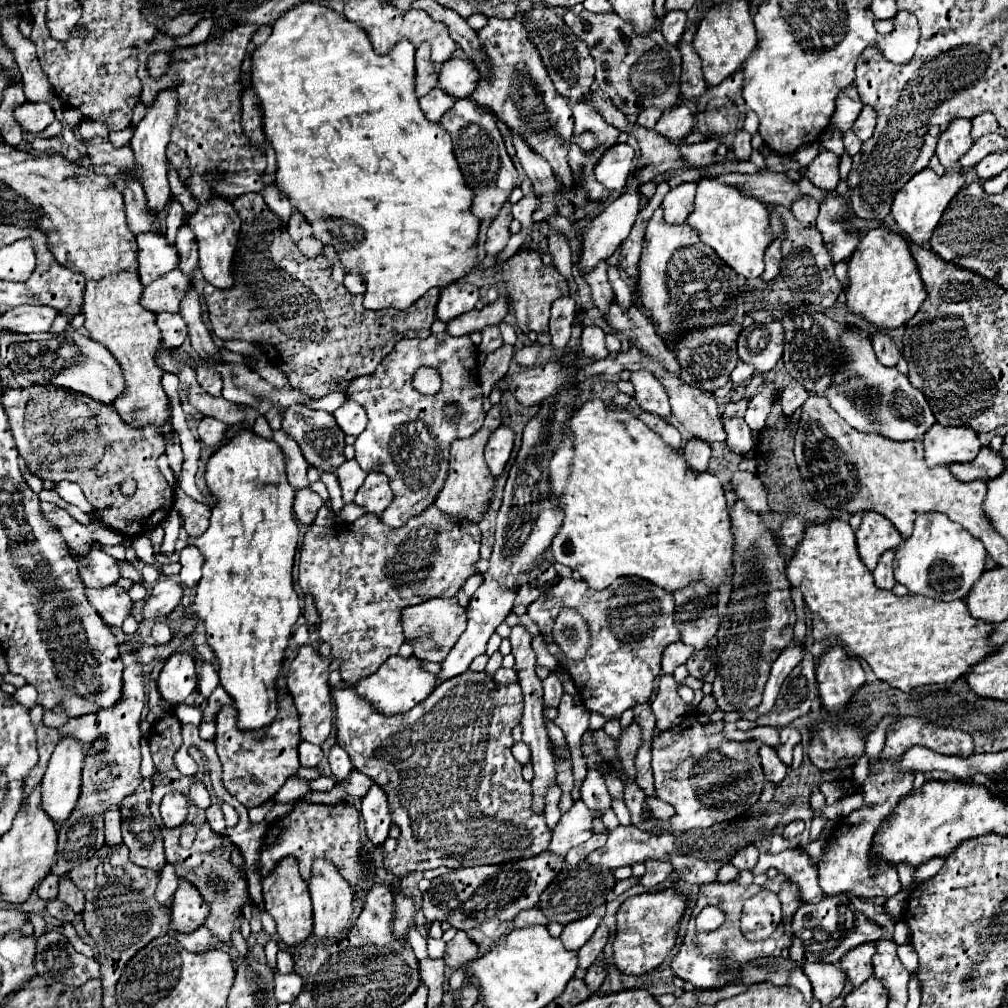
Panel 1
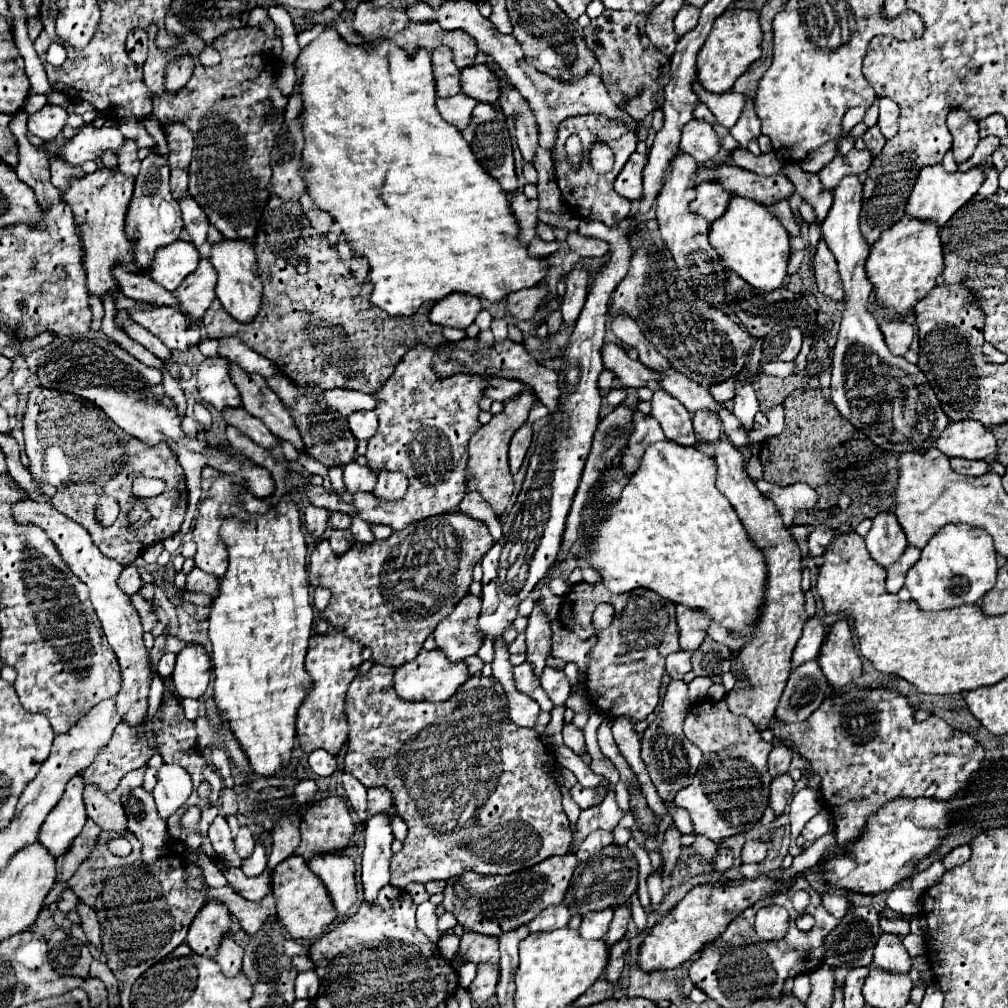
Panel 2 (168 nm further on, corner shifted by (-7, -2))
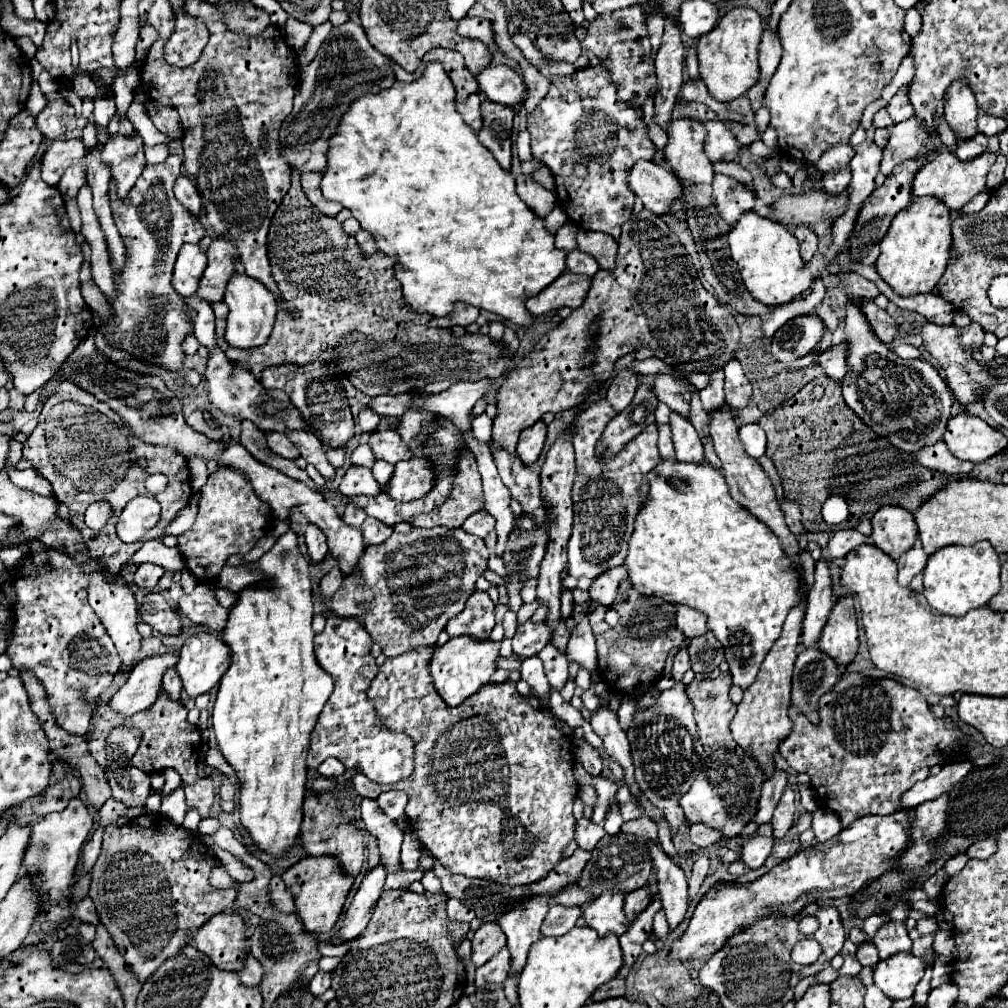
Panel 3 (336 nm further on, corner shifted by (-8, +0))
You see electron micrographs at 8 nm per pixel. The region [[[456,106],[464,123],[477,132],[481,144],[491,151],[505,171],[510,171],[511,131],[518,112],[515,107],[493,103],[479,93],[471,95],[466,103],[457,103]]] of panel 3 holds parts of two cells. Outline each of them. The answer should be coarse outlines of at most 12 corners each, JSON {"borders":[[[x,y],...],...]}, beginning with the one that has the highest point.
{"borders":[[[473,94],[457,111],[468,127],[483,128],[480,110],[483,95]],[[482,98],[479,141],[505,171],[512,166],[515,107]]]}

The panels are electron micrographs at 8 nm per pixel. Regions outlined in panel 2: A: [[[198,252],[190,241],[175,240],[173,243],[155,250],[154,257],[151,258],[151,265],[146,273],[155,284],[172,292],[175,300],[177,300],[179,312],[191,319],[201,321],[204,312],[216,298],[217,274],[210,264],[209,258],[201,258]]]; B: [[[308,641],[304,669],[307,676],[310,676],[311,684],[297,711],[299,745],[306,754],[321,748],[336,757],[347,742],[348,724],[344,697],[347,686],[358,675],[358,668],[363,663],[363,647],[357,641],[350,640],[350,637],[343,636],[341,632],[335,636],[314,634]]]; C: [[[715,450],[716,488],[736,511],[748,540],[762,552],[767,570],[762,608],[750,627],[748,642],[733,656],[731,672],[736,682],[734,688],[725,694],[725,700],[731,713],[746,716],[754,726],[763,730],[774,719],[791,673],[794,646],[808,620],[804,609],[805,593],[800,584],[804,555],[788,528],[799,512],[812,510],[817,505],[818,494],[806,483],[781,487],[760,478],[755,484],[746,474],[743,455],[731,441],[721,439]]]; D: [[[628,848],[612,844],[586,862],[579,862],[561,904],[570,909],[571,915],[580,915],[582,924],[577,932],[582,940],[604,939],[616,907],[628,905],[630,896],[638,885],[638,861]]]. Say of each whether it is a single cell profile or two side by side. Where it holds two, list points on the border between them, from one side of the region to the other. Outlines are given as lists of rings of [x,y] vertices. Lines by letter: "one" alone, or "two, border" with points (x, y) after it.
A: two, border (201, 258), (197, 266), (171, 291)
B: one
C: two, border (755, 484), (777, 509), (783, 524), (787, 528)
D: two, border (613, 909), (606, 907), (601, 910), (592, 911), (583, 918)

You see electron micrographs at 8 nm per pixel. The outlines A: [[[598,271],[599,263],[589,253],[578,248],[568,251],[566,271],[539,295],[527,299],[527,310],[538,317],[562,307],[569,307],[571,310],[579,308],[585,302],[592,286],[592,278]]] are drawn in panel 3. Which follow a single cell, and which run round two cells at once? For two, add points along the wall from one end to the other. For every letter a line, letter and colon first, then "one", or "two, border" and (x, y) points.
A: two, border (566, 271), (587, 274), (591, 278)

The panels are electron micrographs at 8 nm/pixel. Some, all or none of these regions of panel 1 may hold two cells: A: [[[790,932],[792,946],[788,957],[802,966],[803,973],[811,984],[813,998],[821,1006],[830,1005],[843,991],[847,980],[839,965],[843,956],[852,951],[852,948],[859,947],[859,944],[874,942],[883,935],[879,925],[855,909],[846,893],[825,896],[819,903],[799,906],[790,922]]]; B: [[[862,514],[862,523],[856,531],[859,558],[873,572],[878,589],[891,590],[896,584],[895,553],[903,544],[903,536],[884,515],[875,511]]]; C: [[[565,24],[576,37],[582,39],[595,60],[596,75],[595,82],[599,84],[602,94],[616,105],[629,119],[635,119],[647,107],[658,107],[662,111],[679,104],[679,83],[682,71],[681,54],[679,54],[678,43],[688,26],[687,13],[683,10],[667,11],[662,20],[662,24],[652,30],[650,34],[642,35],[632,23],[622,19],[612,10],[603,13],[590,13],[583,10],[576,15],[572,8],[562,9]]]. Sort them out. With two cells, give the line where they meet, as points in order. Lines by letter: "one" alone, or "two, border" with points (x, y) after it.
A: two, border (838, 964), (836, 962), (806, 962), (801, 965)
B: two, border (895, 550), (889, 549), (878, 560), (873, 571)
C: two, border (658, 26), (660, 33), (668, 42), (677, 44)

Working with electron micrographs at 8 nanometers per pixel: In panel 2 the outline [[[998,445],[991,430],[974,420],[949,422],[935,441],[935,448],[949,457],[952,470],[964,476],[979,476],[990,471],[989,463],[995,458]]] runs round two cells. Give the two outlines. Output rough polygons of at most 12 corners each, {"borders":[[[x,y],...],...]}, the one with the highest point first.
{"borders":[[[974,420],[949,422],[935,441],[946,457],[995,458],[991,430]],[[949,458],[952,470],[964,476],[990,471],[989,462]]]}

